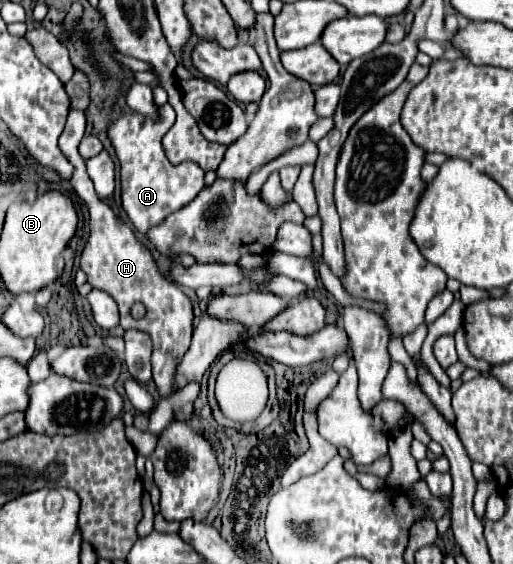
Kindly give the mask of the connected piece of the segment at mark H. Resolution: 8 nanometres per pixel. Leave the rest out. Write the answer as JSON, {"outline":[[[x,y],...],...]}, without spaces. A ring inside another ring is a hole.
{"outline":[[[72,110],[66,122],[66,128],[60,136],[60,150],[64,152],[68,162],[74,166],[70,184],[76,190],[76,194],[88,204],[88,210],[90,210],[90,238],[80,256],[80,268],[86,272],[88,282],[94,288],[108,292],[118,302],[120,326],[124,330],[136,328],[136,330],[150,334],[152,344],[154,344],[154,352],[152,352],[154,384],[158,388],[158,394],[162,398],[168,398],[178,392],[176,366],[180,364],[180,358],[186,354],[190,346],[192,318],[194,318],[192,302],[178,286],[170,284],[162,276],[152,254],[136,238],[134,230],[126,222],[122,222],[106,202],[98,198],[94,184],[86,174],[86,160],[78,152],[80,138],[84,136],[84,126],[86,126],[84,110]],[[134,302],[142,302],[146,306],[146,316],[142,320],[132,320],[130,316],[130,308]]]}

